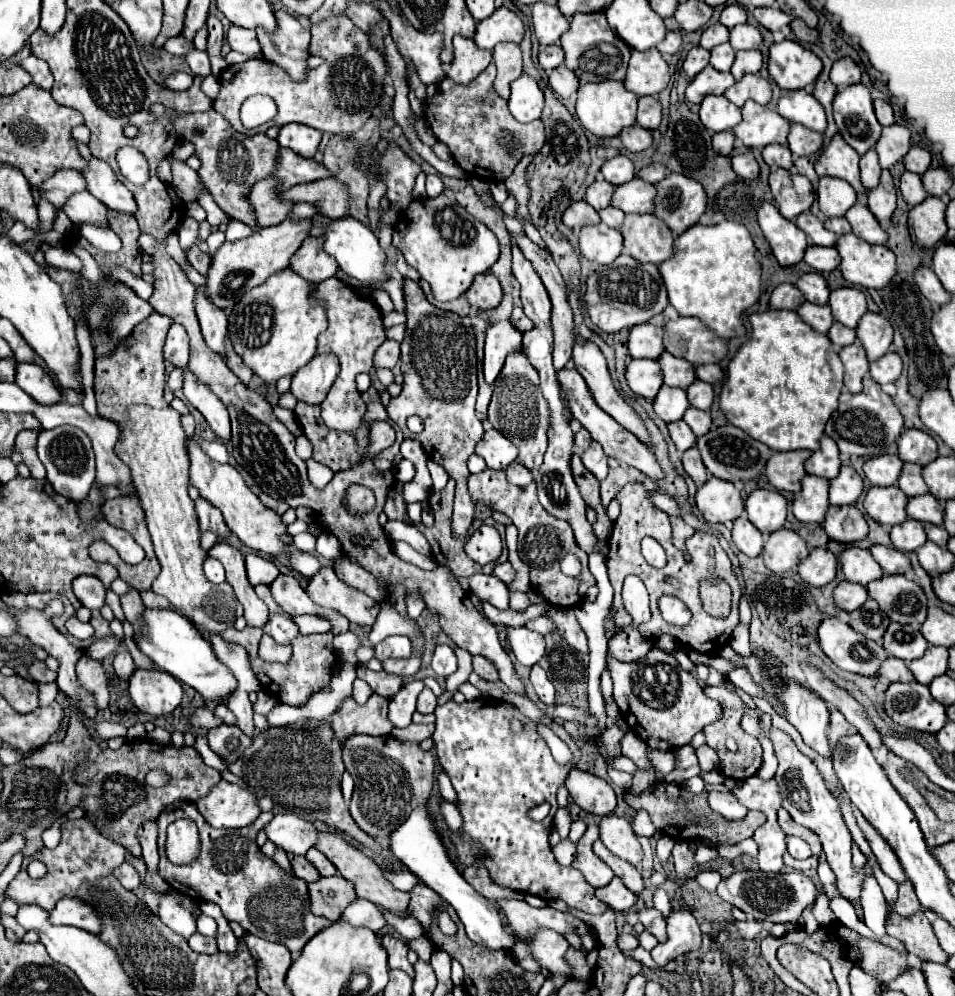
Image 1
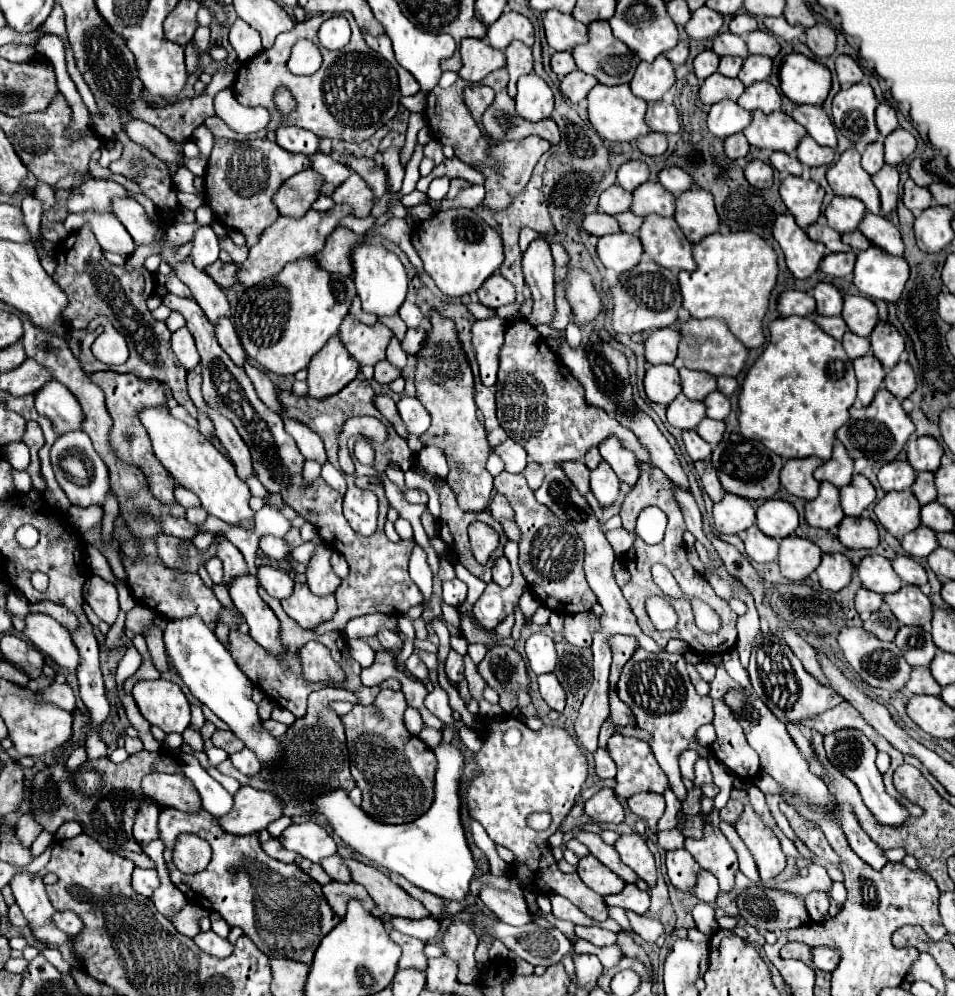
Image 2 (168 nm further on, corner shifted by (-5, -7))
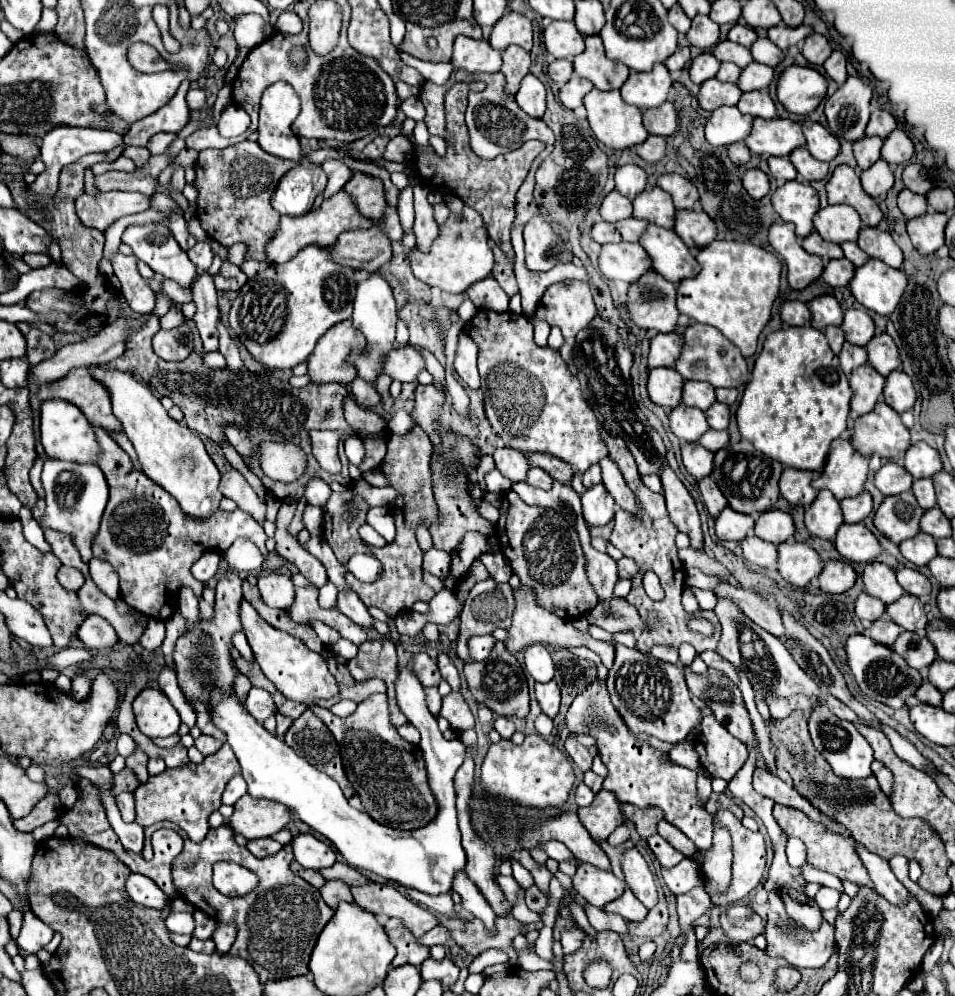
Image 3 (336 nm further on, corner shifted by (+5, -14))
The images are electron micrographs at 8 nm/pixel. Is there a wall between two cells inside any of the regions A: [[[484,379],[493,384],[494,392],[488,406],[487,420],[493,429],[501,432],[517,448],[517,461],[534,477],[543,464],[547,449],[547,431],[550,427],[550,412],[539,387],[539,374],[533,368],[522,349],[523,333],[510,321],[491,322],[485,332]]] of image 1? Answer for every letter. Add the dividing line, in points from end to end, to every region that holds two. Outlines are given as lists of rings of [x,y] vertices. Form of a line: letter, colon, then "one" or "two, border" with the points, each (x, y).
A: two, border (520, 349), (511, 352), (506, 357), (493, 383)

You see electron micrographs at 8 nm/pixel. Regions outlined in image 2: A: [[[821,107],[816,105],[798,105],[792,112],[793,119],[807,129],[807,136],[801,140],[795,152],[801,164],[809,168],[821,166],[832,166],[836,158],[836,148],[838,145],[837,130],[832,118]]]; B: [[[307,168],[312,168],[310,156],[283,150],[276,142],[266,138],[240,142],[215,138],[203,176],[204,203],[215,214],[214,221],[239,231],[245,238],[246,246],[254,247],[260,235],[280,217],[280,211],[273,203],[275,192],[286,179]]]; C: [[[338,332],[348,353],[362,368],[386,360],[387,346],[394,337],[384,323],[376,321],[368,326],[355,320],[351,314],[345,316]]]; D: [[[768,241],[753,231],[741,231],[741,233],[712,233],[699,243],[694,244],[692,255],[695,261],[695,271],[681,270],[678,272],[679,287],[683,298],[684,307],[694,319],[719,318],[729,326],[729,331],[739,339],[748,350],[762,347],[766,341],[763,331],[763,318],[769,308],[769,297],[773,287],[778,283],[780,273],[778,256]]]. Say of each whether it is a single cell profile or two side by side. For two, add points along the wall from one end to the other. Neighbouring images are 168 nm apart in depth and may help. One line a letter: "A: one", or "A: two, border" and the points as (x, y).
A: two, border (807, 134), (819, 144), (830, 146), (835, 150)
B: one
C: one
D: one

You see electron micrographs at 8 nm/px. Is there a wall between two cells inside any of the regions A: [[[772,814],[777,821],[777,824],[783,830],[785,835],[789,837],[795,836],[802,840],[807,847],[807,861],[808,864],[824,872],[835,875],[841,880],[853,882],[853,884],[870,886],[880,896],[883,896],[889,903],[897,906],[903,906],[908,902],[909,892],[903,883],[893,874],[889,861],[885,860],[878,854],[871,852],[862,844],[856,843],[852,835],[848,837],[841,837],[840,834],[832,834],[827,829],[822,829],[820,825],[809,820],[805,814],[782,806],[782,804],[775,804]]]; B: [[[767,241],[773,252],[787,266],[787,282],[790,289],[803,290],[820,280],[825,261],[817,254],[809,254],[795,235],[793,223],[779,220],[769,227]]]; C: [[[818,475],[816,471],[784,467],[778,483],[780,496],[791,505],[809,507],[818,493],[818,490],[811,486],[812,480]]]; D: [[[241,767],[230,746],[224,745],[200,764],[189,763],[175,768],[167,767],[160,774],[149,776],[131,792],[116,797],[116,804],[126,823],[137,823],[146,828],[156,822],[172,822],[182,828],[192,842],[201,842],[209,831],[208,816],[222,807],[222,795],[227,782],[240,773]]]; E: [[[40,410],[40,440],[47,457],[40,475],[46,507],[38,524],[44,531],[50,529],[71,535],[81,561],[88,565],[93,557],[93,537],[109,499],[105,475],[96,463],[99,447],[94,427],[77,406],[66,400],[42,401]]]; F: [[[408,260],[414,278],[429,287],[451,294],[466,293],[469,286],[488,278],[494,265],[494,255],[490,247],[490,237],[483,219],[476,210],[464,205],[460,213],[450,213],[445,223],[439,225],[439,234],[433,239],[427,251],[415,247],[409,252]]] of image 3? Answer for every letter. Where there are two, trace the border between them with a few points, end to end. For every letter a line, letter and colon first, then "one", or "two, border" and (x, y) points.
A: two, border (856, 843), (856, 854), (874, 888)
B: one
C: one
D: two, border (133, 793), (135, 808), (135, 822)
E: two, border (47, 457), (71, 460), (95, 463)
F: one

